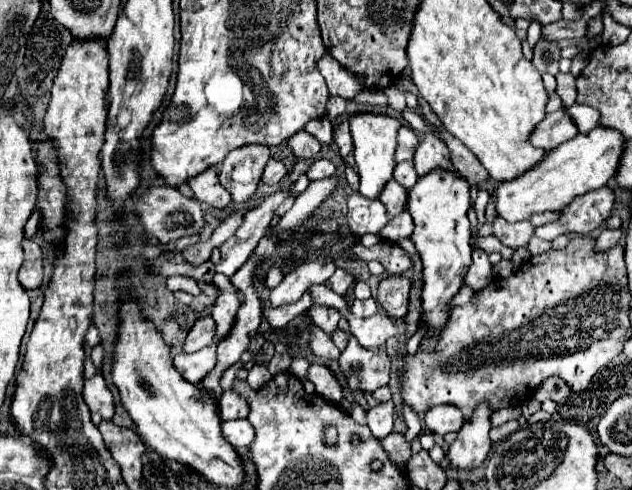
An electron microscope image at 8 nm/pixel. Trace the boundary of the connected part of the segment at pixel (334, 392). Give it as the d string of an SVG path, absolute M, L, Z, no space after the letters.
M312 364L308 374L306 374L306 380L314 382L316 386L316 392L322 394L324 398L332 400L332 402L342 402L344 394L342 394L342 386L338 382L338 378L334 376L334 372L326 366L326 364Z

